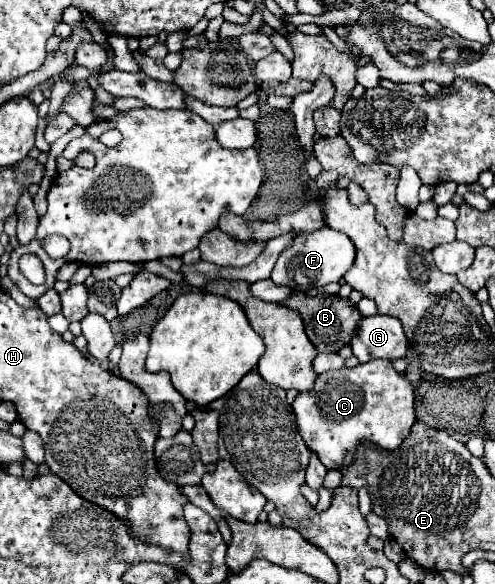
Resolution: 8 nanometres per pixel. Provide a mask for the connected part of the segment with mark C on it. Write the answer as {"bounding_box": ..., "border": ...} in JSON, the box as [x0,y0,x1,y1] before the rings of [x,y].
{"bounding_box":[291,360,415,470],"border":[[[373,360],[367,364],[359,364],[355,368],[341,368],[319,374],[313,390],[299,394],[291,406],[297,416],[297,430],[305,440],[305,446],[317,454],[319,462],[327,470],[339,470],[353,464],[355,450],[361,442],[373,442],[383,450],[395,450],[415,424],[413,400],[415,396],[411,382],[403,374],[395,372],[389,360]]]}

